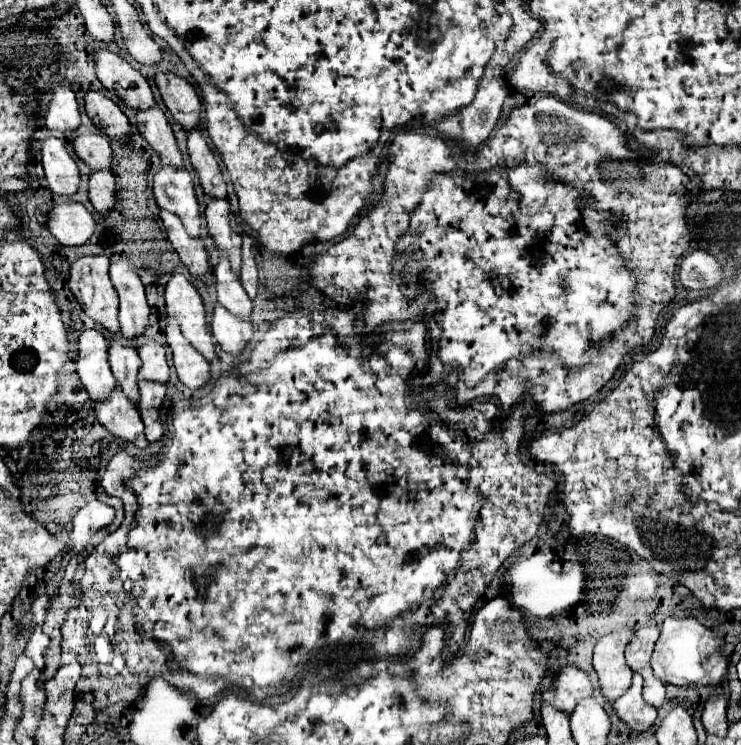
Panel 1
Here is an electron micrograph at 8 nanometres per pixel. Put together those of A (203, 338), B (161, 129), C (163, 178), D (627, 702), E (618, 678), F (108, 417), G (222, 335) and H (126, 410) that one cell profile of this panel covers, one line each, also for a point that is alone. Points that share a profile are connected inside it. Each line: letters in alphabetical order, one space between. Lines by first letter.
A
B
C
D
E
F H
G

